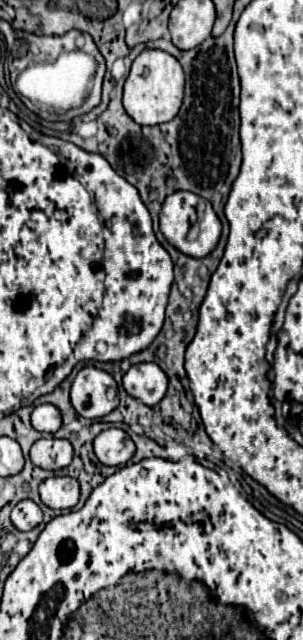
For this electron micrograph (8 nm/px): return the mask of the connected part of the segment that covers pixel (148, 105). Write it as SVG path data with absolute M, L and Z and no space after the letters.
M145 49L131 65L131 73L125 81L123 107L141 125L159 125L171 121L181 107L183 85L185 73L181 63L173 55L161 49Z

